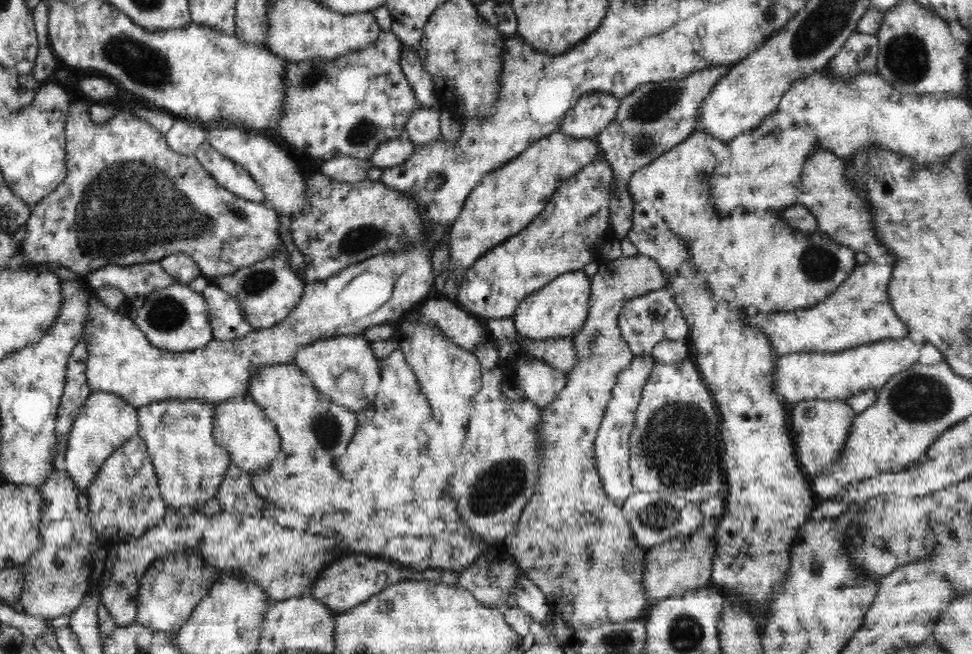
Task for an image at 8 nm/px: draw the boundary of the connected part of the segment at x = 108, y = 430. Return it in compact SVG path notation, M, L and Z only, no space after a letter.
M92 393L82 405L70 428L69 440L64 452L66 474L81 494L87 494L105 460L139 432L138 411L114 393Z

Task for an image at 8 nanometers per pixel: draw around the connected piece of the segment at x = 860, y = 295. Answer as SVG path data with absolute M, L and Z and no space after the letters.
M869 258L862 264L857 263L844 284L810 310L766 315L750 312L749 324L768 337L778 358L801 352L835 353L884 339L907 338L909 329L896 315L889 297L894 265L894 262L878 264Z

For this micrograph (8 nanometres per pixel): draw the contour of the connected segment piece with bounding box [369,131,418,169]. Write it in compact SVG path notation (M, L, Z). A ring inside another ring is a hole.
M404 131L398 139L389 140L382 144L369 161L374 167L392 168L412 158L417 147L412 142L410 135Z

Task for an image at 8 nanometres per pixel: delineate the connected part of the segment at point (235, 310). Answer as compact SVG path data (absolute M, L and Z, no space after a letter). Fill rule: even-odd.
M214 283L208 285L202 295L206 300L214 339L238 339L248 334L248 332L236 332L240 322L245 320L243 310L236 300L230 299L230 296Z

